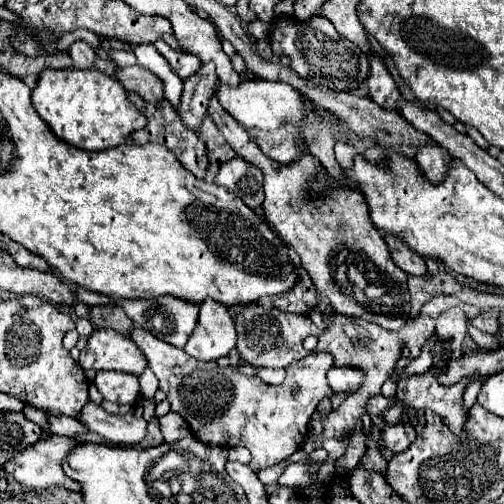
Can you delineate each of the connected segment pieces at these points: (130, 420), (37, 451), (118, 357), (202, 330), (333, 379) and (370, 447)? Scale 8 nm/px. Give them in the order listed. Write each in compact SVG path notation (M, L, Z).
M89 401L79 413L79 421L117 445L135 445L147 433L147 421L143 419L143 403L135 401L127 415L111 415L101 405Z
M61 435L43 437L35 445L29 445L27 449L15 453L15 457L11 457L11 461L3 465L3 469L25 487L45 489L61 485L69 491L79 491L81 489L79 483L69 481L61 469L63 457L73 447L75 447L73 437L61 437Z
M97 329L89 337L87 347L81 351L79 365L85 371L109 369L139 377L147 367L147 359L129 337L123 337L113 329Z
M207 299L199 311L199 323L189 337L185 351L199 361L217 361L235 347L237 333L229 309Z
M333 367L331 373L327 373L327 381L335 393L345 393L345 391L355 391L363 383L363 371L351 369L351 367Z
M367 433L365 437L365 445L367 445L367 451L365 455L361 457L359 461L359 467L367 469L367 471L377 471L377 473L387 473L387 461L383 459L377 443L373 441L373 437Z

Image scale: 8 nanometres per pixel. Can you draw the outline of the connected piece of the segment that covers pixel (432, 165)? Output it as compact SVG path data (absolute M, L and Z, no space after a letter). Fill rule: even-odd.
M423 143L417 149L415 161L421 165L425 177L433 183L441 183L447 171L447 161L449 161L449 151L437 143Z

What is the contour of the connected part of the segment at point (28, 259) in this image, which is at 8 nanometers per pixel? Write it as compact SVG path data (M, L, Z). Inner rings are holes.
M9 241L7 245L9 245L9 255L13 257L13 261L15 261L17 265L21 265L21 267L31 267L31 269L39 269L39 271L45 271L45 273L51 271L51 267L49 267L39 255L27 251L23 245L19 245L19 243L15 243L15 241Z

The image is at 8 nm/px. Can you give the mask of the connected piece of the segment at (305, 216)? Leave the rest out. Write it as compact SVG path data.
M215 97L209 101L209 113L237 155L263 171L265 219L275 233L283 237L283 241L301 257L303 269L313 279L315 289L325 295L325 301L341 315L365 319L381 325L383 329L399 331L411 317L407 275L393 263L381 233L371 225L363 195L339 187L325 197L325 201L309 201L309 179L323 179L325 175L321 163L313 155L303 155L295 163L279 165L261 153L245 127L235 123L235 119L225 113Z

